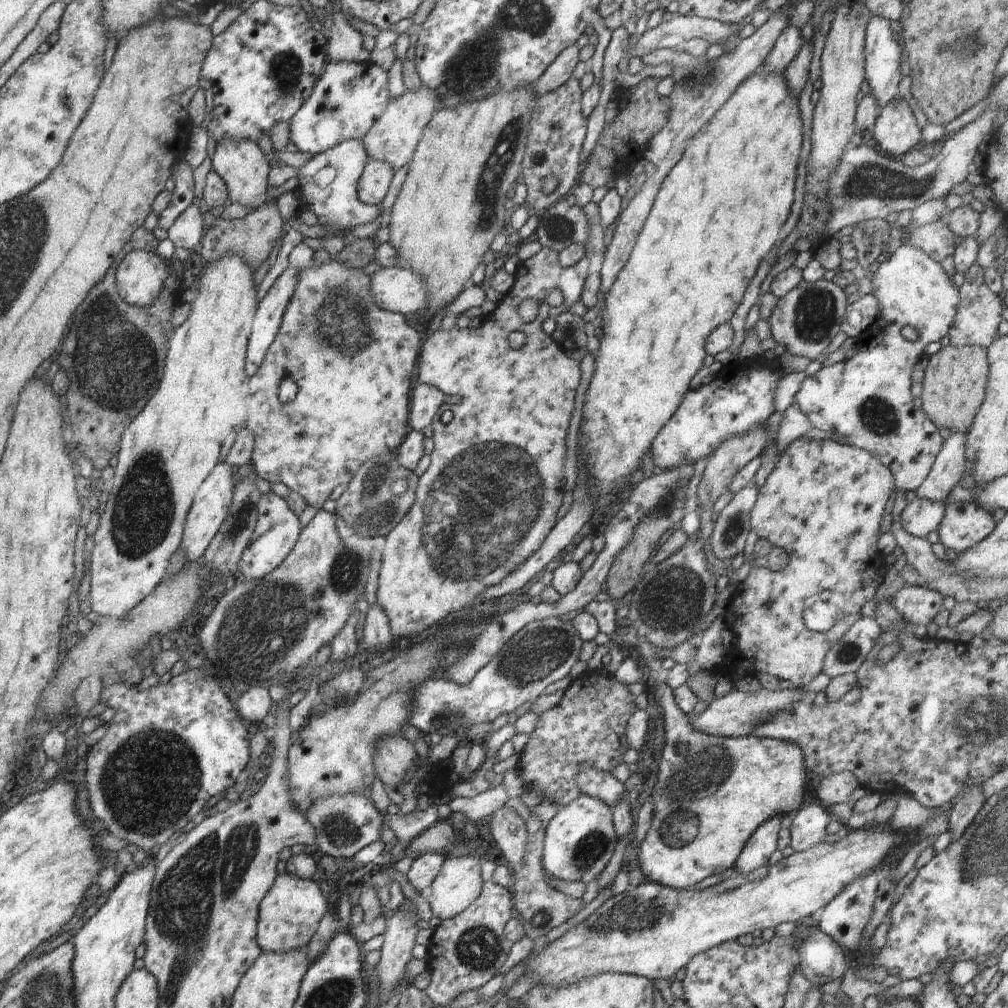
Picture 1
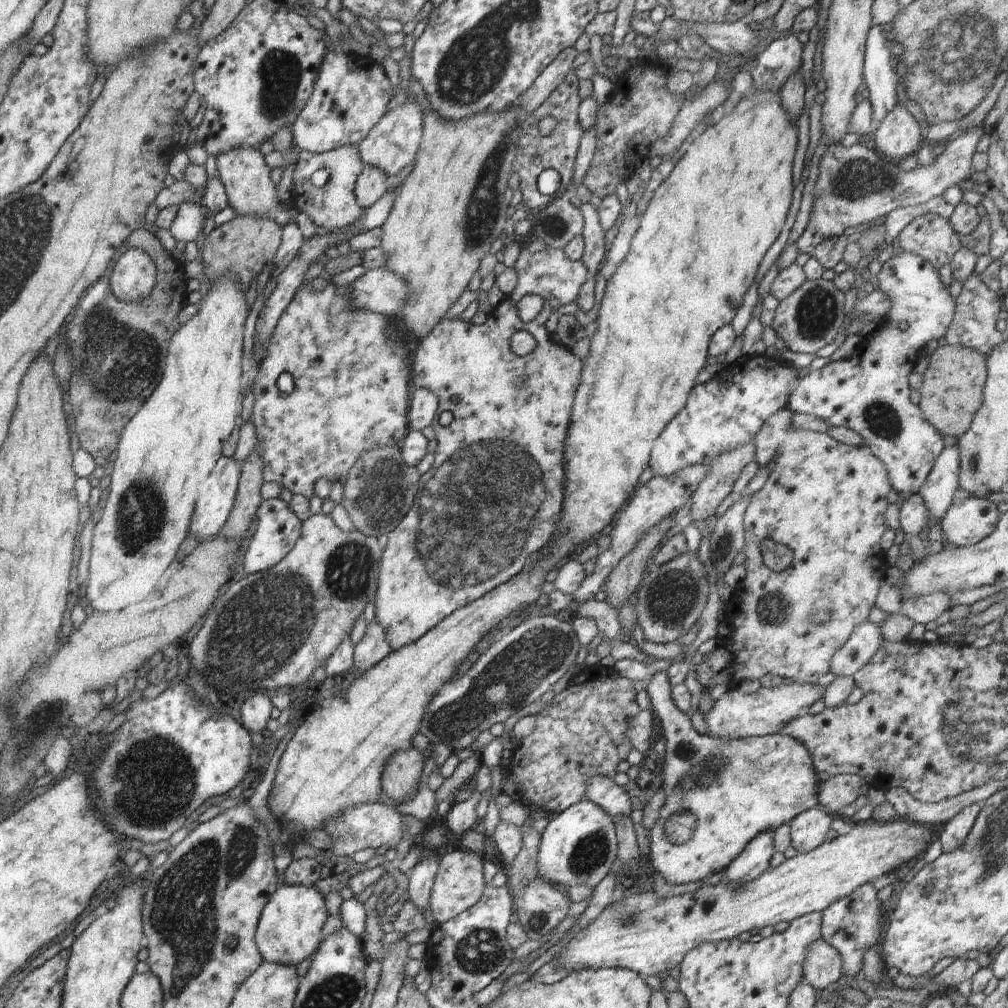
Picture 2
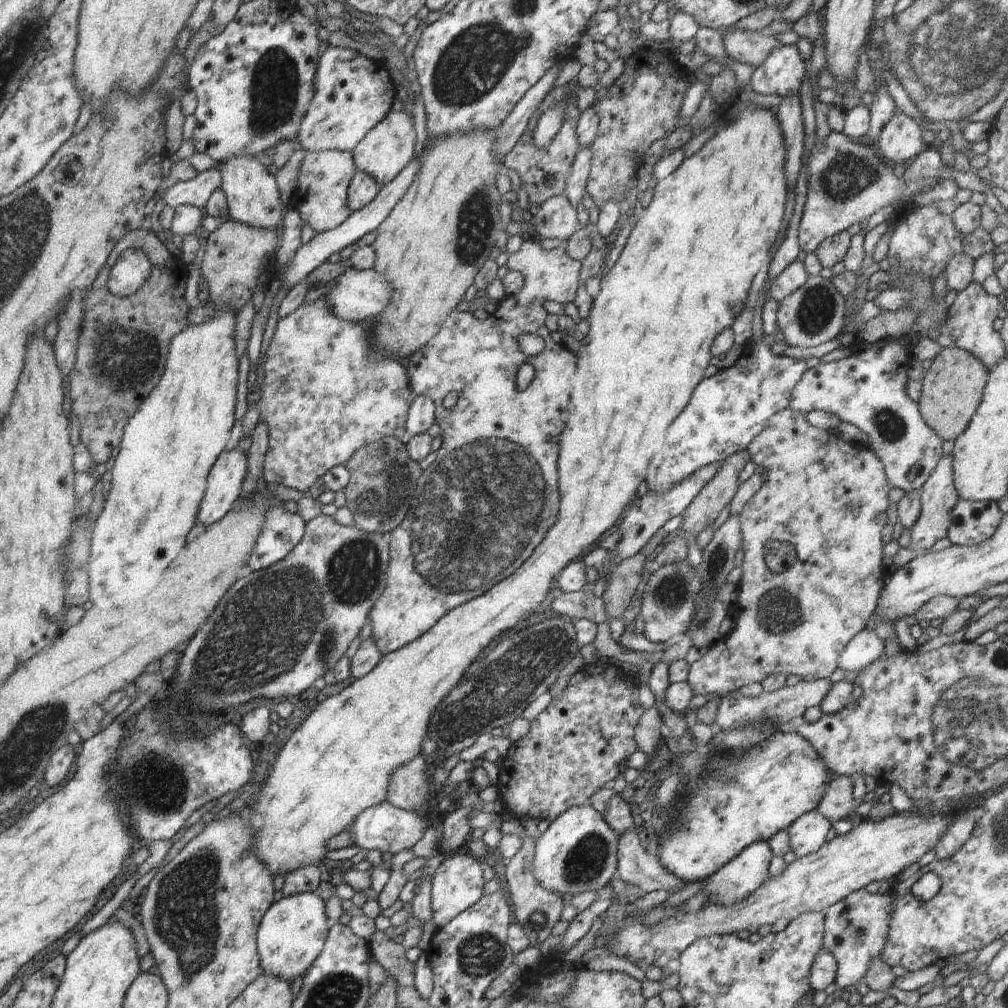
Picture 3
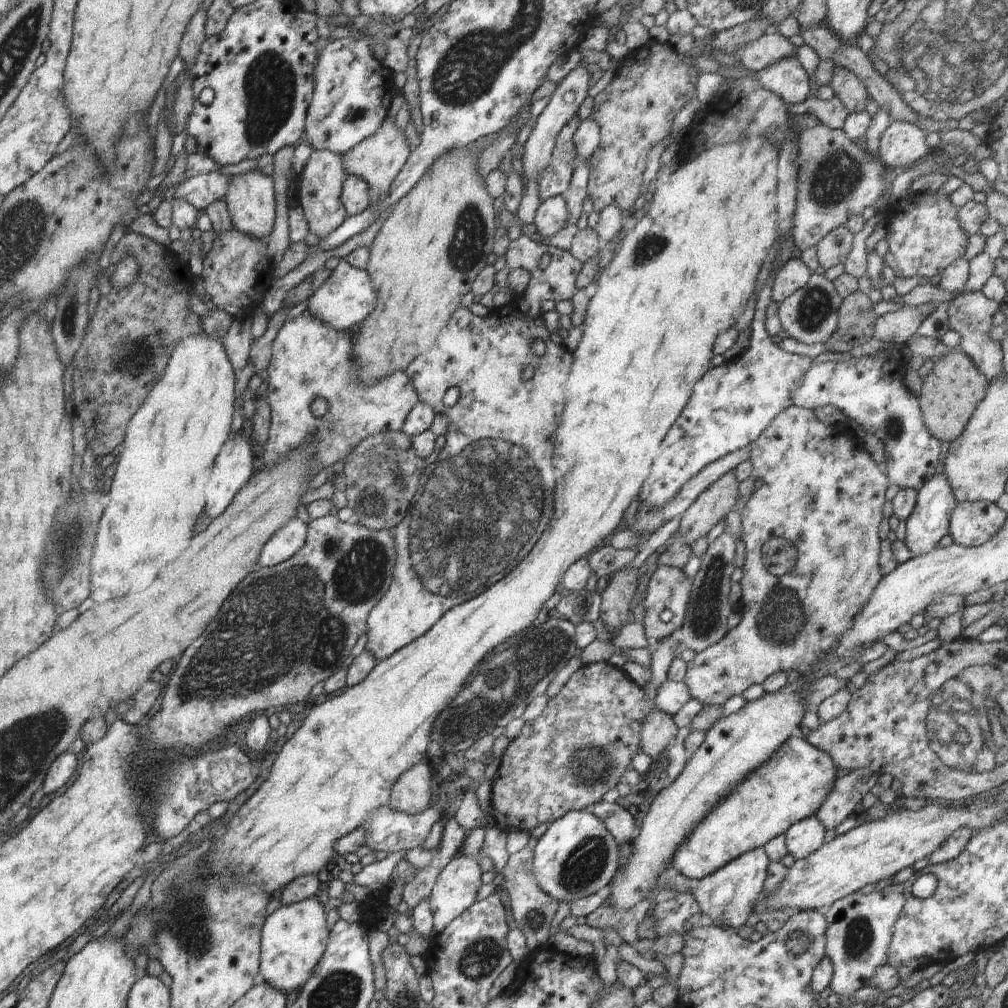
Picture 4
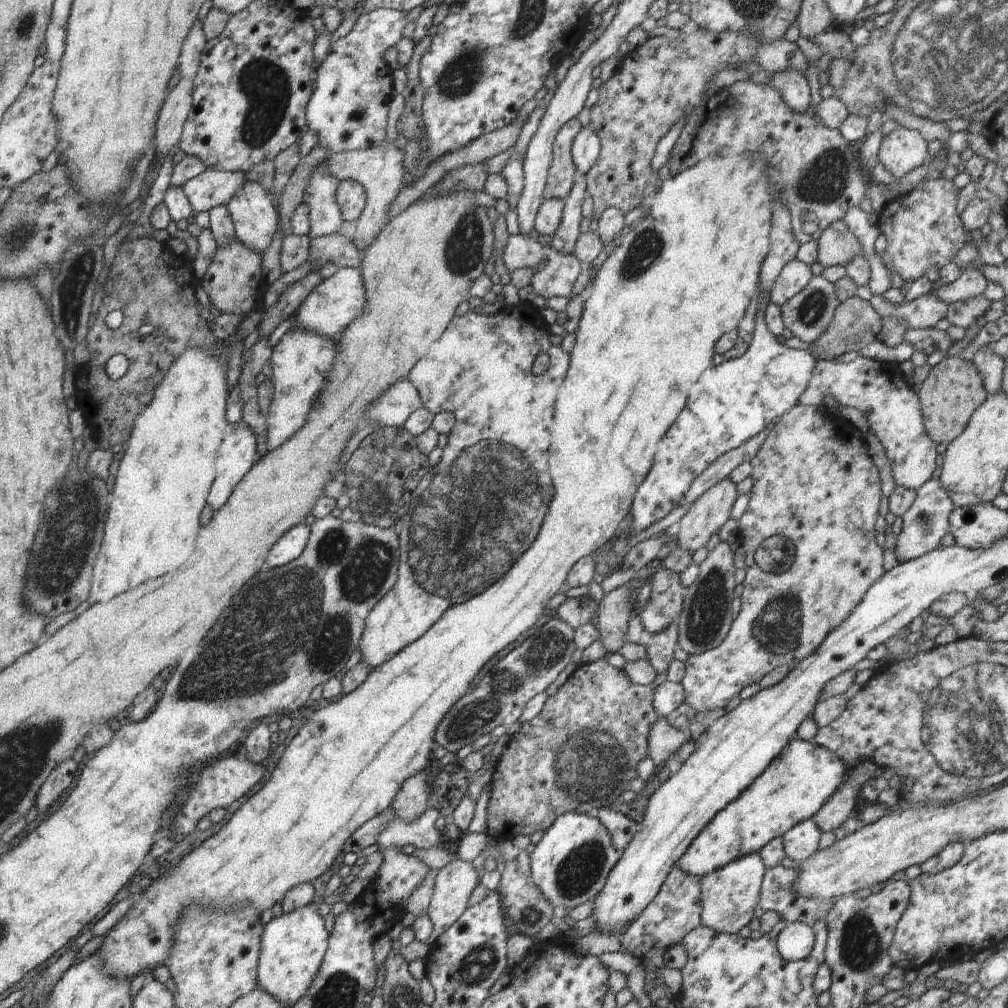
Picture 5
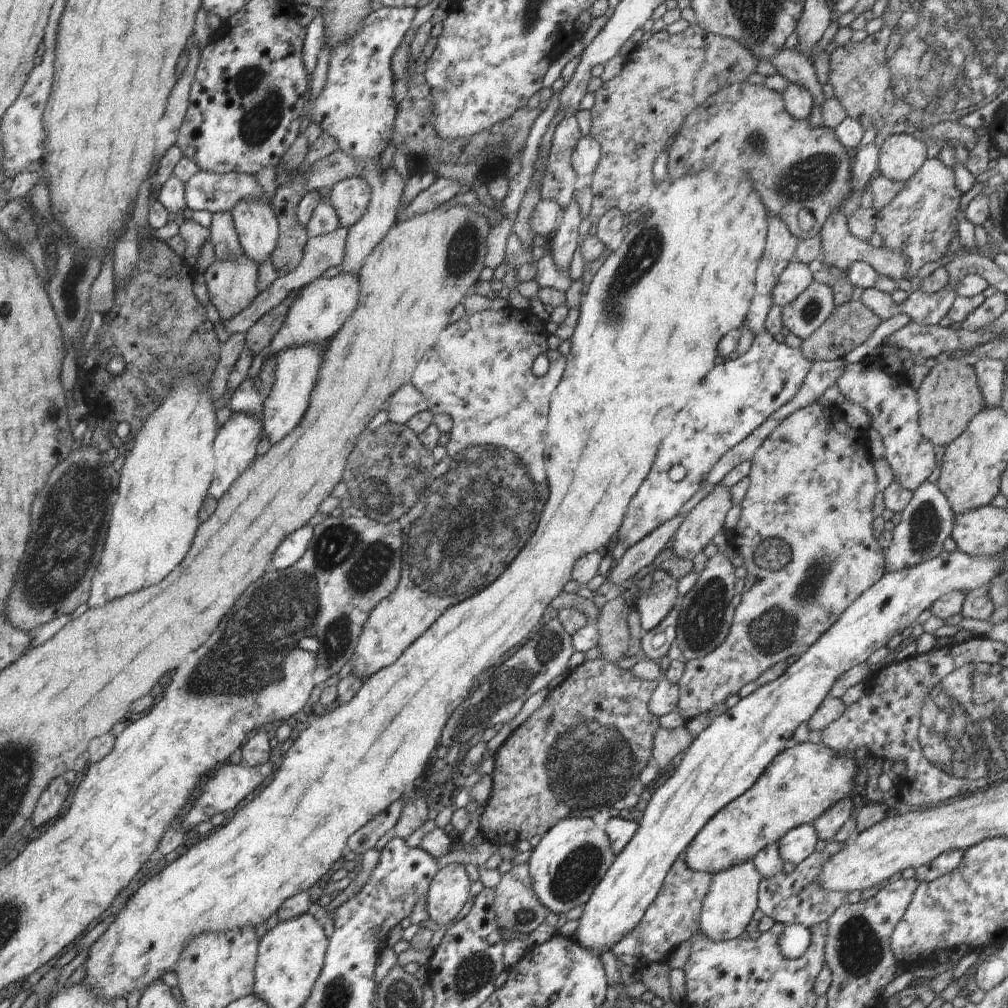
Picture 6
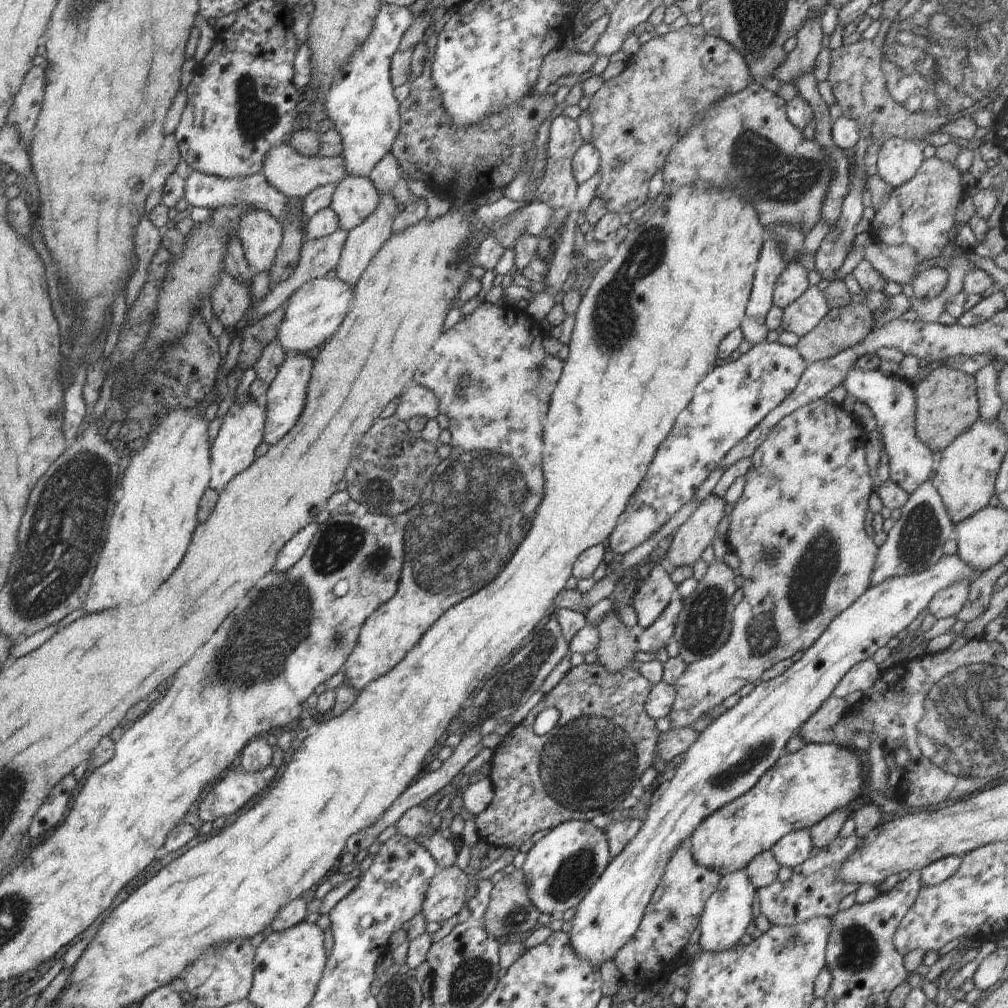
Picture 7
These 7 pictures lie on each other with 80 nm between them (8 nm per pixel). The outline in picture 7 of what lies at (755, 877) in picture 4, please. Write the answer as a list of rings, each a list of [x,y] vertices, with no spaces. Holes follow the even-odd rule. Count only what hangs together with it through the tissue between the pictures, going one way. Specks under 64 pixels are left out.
[[[744,869],[723,875],[714,894],[708,898],[700,918],[699,944],[702,946],[702,950],[724,952],[724,950],[734,948],[736,944],[739,944],[741,938],[746,934],[750,922],[753,921],[752,904],[756,896],[757,889],[754,888],[748,872],[744,872]]]

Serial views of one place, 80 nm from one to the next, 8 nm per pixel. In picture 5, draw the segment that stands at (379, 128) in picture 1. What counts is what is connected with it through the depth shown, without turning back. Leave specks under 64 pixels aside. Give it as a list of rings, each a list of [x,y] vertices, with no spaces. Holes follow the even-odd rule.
[[[382,140],[380,146],[370,146],[363,150],[346,151],[340,154],[330,154],[328,157],[328,172],[340,181],[354,180],[364,186],[366,192],[365,208],[354,226],[354,235],[350,242],[358,248],[365,249],[374,241],[374,238],[382,232],[382,228],[388,223],[388,210],[392,202],[396,200],[402,188],[404,178],[404,150],[396,146],[396,141],[388,143]]]

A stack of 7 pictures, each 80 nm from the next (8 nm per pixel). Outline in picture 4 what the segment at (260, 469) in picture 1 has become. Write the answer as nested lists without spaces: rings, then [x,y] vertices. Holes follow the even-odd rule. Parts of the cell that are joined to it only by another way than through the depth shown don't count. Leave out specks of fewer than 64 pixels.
[[[306,310],[297,316],[294,319],[286,320],[284,322],[284,326],[280,328],[278,335],[274,338],[274,341],[271,345],[271,358],[270,363],[268,364],[267,371],[269,376],[268,379],[268,390],[266,395],[266,402],[268,402],[268,406],[270,406],[270,418],[271,418],[271,426],[269,430],[269,438],[268,442],[264,445],[262,452],[260,452],[258,464],[262,465],[264,468],[272,468],[274,464],[278,464],[278,462],[282,462],[290,452],[294,452],[294,450],[300,450],[302,446],[306,446],[306,444],[316,444],[316,446],[312,446],[312,448],[316,448],[316,452],[314,452],[314,456],[312,456],[312,460],[314,462],[310,462],[310,466],[306,466],[312,474],[317,475],[325,468],[336,464],[336,462],[342,460],[345,462],[346,458],[348,458],[348,454],[352,452],[353,448],[356,448],[362,440],[366,440],[369,436],[374,436],[376,434],[382,434],[386,432],[403,432],[404,422],[406,422],[406,418],[408,414],[412,411],[412,408],[416,406],[419,402],[417,393],[411,384],[411,381],[406,376],[405,371],[398,370],[398,372],[394,372],[390,378],[384,378],[384,380],[380,380],[380,382],[376,382],[374,386],[370,386],[370,388],[360,388],[356,382],[354,382],[354,378],[350,380],[350,364],[352,364],[352,360],[350,360],[350,356],[352,356],[352,344],[350,344],[350,338],[346,336],[346,332],[344,330],[334,330],[334,326],[326,326],[326,322],[320,322],[318,318],[314,318],[314,314],[310,314],[310,310]],[[317,398],[323,398],[328,403],[328,410],[326,414],[321,417],[316,417],[313,415],[311,411],[311,404]]]

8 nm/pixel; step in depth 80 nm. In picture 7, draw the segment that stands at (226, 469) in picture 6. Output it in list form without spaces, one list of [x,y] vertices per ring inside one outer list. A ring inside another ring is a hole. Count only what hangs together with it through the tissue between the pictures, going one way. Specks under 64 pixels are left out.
[[[263,399],[246,400],[246,402],[234,402],[226,416],[223,417],[222,426],[218,436],[210,450],[210,476],[209,488],[215,490],[218,494],[238,475],[252,465],[256,458],[256,448],[263,442],[263,435],[266,421],[266,408]]]

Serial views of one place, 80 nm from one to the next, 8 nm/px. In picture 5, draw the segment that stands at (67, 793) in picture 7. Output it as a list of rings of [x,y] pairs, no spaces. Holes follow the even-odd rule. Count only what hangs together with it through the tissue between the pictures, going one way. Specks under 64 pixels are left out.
[[[70,760],[62,766],[58,766],[54,770],[54,774],[50,774],[50,778],[46,778],[46,782],[42,784],[42,788],[38,792],[38,798],[36,798],[38,812],[46,812],[60,798],[60,794],[70,788],[77,770],[78,763]]]

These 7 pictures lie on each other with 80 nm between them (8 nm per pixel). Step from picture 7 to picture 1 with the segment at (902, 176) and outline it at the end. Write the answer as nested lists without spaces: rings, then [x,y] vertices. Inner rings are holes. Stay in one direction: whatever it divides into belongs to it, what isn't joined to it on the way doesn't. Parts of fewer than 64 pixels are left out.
[[[901,96],[879,110],[873,126],[874,138],[882,152],[900,158],[914,147],[924,146],[912,109]]]

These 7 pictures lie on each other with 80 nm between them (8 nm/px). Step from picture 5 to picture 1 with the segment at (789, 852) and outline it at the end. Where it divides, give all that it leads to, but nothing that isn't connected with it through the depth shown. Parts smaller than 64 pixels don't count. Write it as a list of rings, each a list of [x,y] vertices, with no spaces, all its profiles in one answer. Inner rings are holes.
[[[806,804],[794,813],[791,828],[791,847],[795,851],[807,851],[822,843],[827,826],[832,819],[822,804]]]

